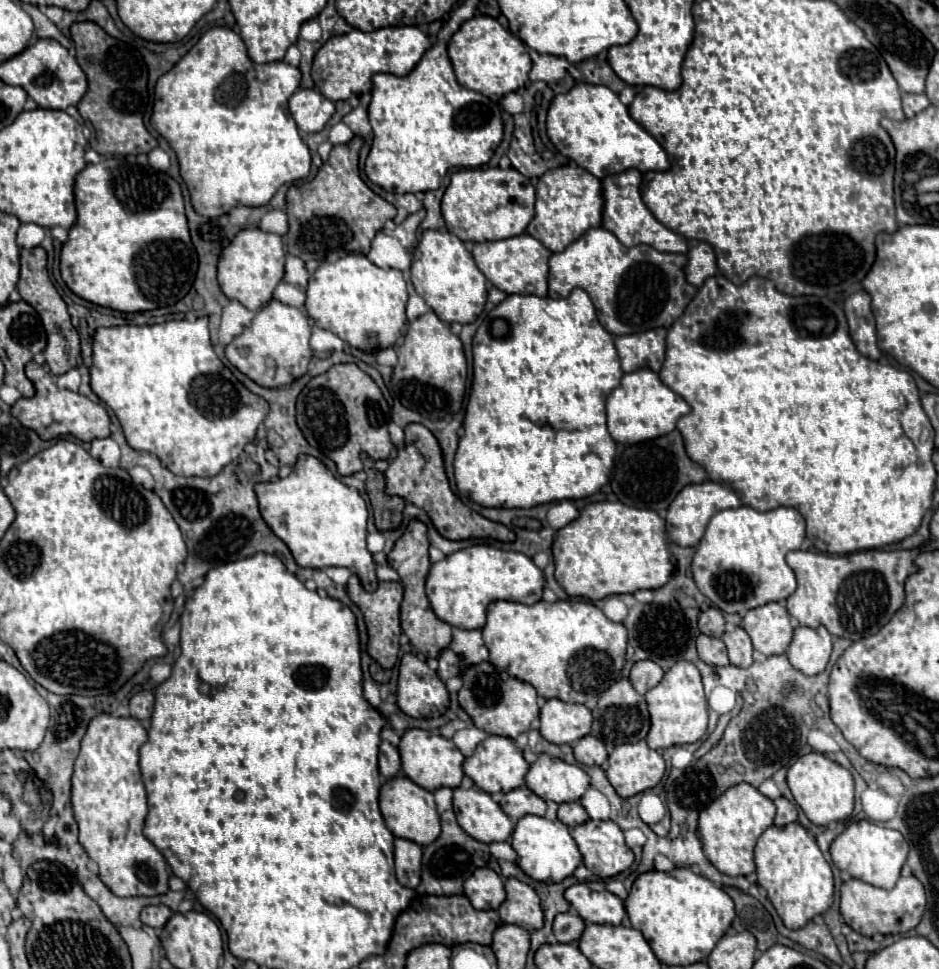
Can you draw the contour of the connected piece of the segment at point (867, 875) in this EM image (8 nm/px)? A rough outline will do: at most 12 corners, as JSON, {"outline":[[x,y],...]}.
{"outline":[[857,821],[829,847],[851,877],[889,889],[909,847],[899,831]]}

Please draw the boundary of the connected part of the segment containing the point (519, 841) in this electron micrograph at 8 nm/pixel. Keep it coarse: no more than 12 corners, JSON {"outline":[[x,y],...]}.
{"outline":[[517,821],[511,847],[531,879],[561,883],[583,861],[567,825]]}

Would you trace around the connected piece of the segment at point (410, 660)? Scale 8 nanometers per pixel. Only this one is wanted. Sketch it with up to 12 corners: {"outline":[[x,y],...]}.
{"outline":[[413,653],[399,665],[397,707],[439,717],[445,683]]}

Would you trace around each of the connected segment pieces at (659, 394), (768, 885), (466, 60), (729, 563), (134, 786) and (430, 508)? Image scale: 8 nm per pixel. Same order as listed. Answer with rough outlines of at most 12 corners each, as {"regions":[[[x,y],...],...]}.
{"regions":[[[649,369],[607,397],[617,443],[667,435],[691,407]],[[799,823],[755,845],[757,883],[787,929],[833,901],[833,873]],[[489,15],[449,39],[457,81],[499,101],[529,79],[525,43]],[[793,507],[713,515],[693,555],[699,591],[745,615],[795,591]],[[95,715],[75,761],[79,843],[119,897],[169,889],[143,835],[133,717]],[[405,427],[385,493],[427,511],[445,539],[515,541],[463,505],[433,433]]]}

